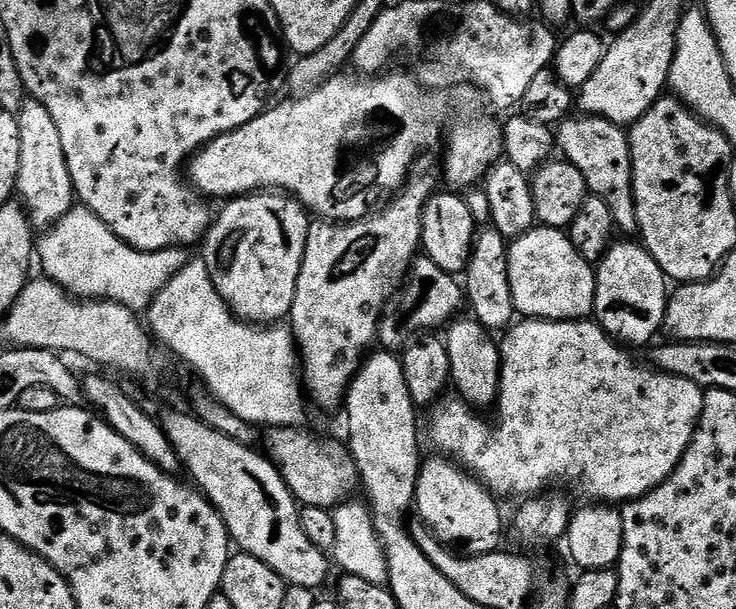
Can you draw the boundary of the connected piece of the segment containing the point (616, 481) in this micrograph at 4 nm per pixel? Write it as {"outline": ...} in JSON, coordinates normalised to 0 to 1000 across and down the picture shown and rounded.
{"outline":[[[708,524],[697,530],[683,547],[685,558],[678,560],[679,568],[679,649],[673,665],[674,703],[658,696],[656,681],[639,673],[637,665],[624,654],[603,654],[586,672],[587,691],[582,696],[582,716],[594,736],[594,744],[602,745],[607,754],[621,760],[632,775],[647,783],[670,814],[707,814],[705,818],[723,818],[745,805],[749,795],[779,795],[793,814],[800,814],[800,823],[814,824],[821,831],[842,831],[856,821],[865,821],[886,806],[908,780],[924,764],[929,741],[938,732],[940,716],[946,711],[946,698],[951,693],[951,681],[957,672],[958,639],[950,631],[938,627],[932,621],[912,617],[904,611],[894,611],[885,601],[864,598],[857,585],[857,576],[849,575],[832,553],[822,548],[819,539],[803,524],[796,525],[724,525]]]}

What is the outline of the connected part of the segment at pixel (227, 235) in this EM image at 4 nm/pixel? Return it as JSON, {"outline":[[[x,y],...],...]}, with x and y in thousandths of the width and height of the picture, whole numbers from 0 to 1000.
{"outline":[[[360,312],[334,322],[311,327],[310,335],[289,360],[280,392],[276,396],[274,425],[283,435],[283,448],[296,476],[296,483],[310,499],[322,525],[349,535],[370,535],[393,517],[402,481],[402,465],[408,438],[413,429],[413,412],[421,373],[420,350],[401,322],[379,312]]]}

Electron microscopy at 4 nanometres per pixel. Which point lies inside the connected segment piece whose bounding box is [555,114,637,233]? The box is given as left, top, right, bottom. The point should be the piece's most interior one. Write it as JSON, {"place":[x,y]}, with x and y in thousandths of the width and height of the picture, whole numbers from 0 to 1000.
{"place":[815,245]}

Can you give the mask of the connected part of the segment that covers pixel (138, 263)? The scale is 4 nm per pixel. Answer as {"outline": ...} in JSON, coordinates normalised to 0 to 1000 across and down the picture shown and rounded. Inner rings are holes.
{"outline":[[[113,338],[99,340],[83,361],[77,363],[58,383],[52,394],[52,433],[60,438],[58,452],[71,460],[79,471],[88,475],[94,486],[109,493],[151,493],[168,506],[177,506],[190,516],[205,506],[209,491],[228,461],[250,442],[257,430],[257,415],[249,406],[227,407],[219,414],[189,414],[166,391],[160,391],[129,355],[124,345]]]}

